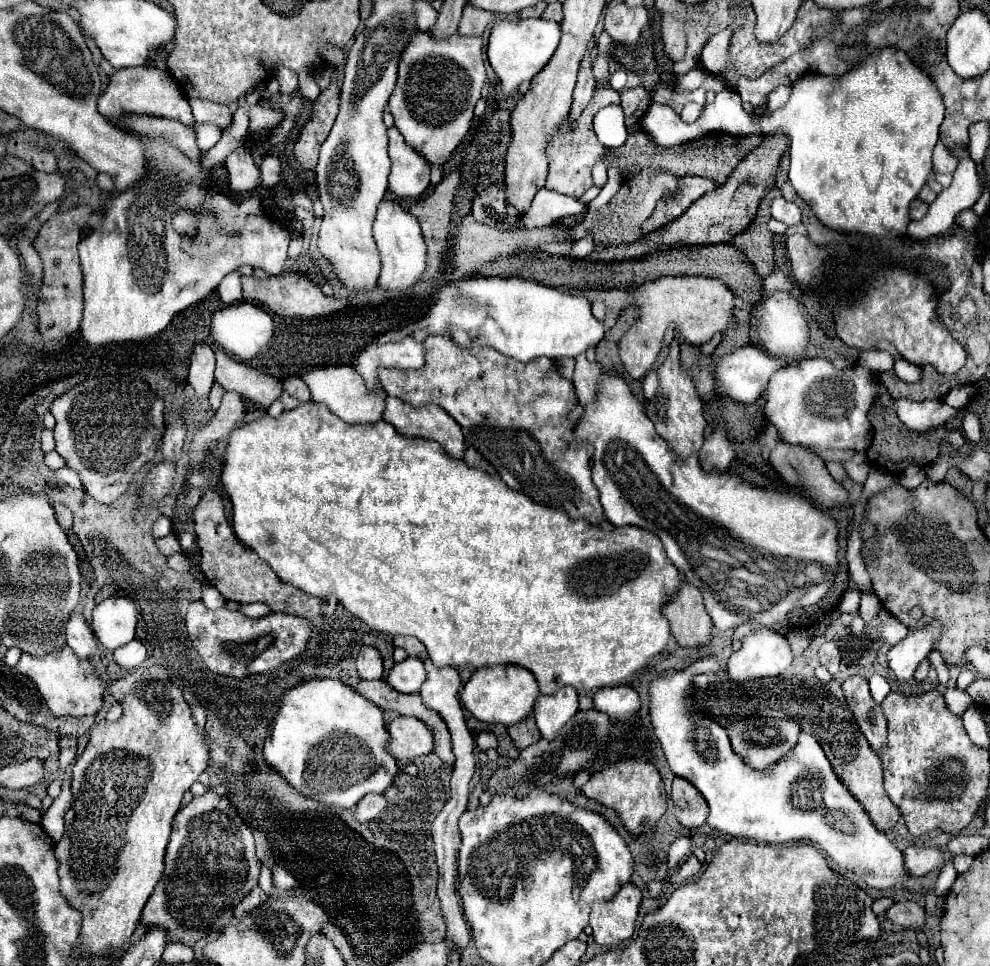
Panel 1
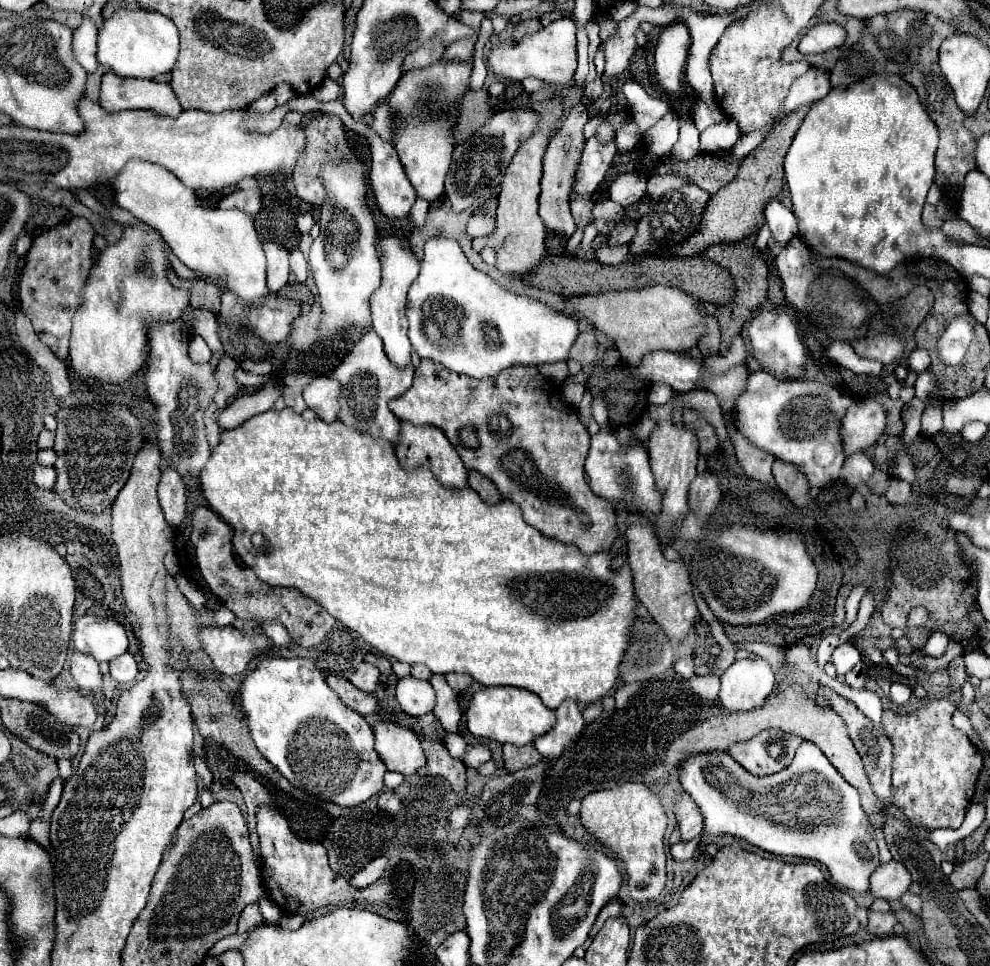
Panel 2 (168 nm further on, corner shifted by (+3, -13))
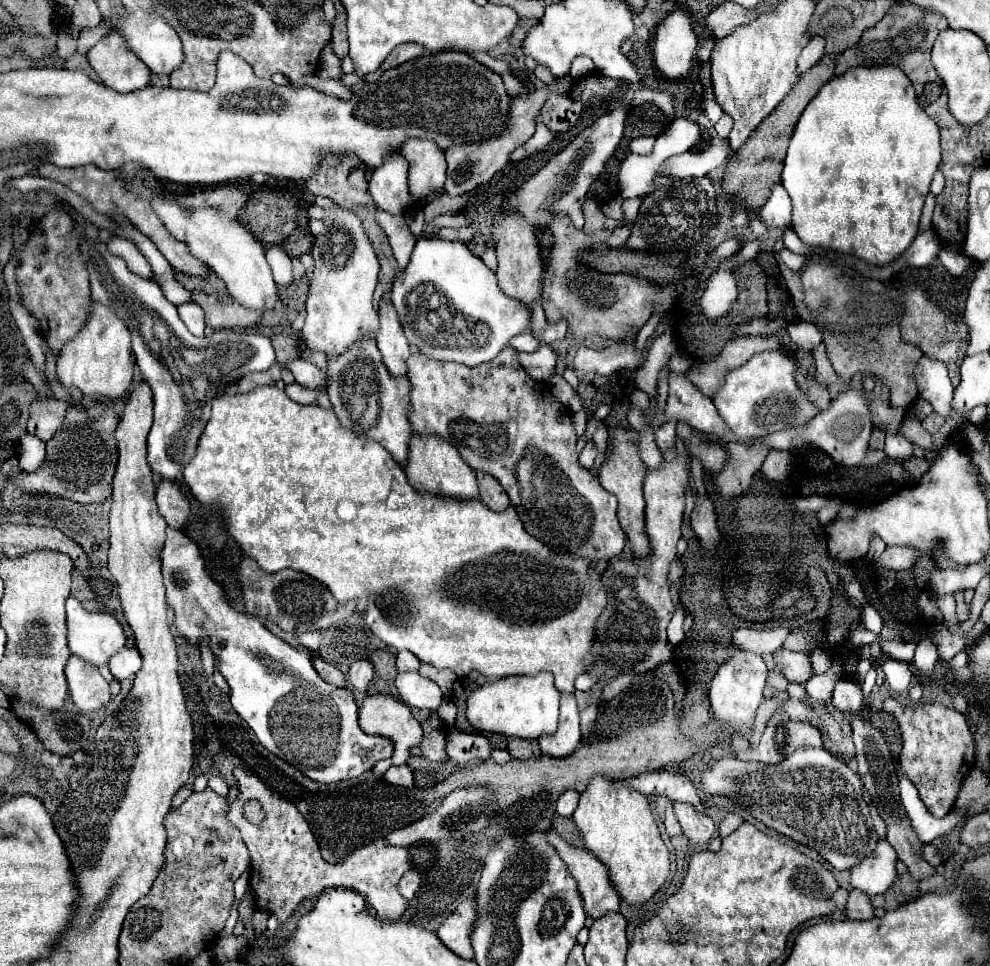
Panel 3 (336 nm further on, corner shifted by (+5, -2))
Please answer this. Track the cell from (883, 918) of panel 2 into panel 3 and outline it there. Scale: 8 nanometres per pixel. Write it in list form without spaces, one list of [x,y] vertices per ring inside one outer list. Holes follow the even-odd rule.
[[[850,890],[844,912],[852,920],[868,920],[870,916],[874,918],[874,908],[870,904],[870,896],[862,894],[862,890]]]

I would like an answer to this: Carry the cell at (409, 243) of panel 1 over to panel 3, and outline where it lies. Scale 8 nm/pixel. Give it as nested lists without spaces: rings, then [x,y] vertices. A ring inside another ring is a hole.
[[[380,304],[380,330],[378,330],[378,350],[382,354],[384,366],[392,376],[406,374],[406,360],[410,356],[410,348],[406,336],[402,334],[402,324],[394,314],[392,304]]]

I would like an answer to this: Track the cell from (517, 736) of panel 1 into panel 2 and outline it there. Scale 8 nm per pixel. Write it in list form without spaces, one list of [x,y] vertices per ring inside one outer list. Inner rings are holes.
[[[510,743],[504,745],[504,765],[508,771],[518,771],[538,761],[540,761],[540,753],[536,753],[536,747],[532,743],[522,745],[522,747],[516,747]]]

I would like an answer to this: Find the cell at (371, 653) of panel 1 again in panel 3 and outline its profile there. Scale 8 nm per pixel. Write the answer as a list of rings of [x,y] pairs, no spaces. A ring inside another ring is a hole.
[[[354,660],[350,664],[350,672],[348,672],[348,682],[352,688],[356,688],[358,692],[366,692],[368,684],[374,676],[374,666],[370,660]]]

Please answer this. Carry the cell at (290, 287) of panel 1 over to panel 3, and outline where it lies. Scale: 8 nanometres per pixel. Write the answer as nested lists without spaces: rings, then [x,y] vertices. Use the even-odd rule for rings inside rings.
[[[194,290],[192,300],[198,302],[204,310],[206,326],[220,330],[220,328],[250,328],[260,322],[260,312],[244,308],[242,304],[234,302],[230,296],[216,296],[204,294]]]

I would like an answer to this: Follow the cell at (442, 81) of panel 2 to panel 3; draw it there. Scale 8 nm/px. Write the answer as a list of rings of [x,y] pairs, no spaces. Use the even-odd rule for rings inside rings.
[[[410,138],[402,146],[402,156],[408,160],[408,188],[414,198],[428,198],[442,190],[446,180],[444,152],[430,140]]]

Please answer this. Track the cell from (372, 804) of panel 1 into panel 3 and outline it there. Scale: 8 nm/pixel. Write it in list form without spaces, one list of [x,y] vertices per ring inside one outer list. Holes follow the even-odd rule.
[[[408,764],[402,766],[390,766],[388,772],[384,774],[384,780],[394,784],[394,786],[404,786],[404,788],[412,788],[414,786],[414,772]]]

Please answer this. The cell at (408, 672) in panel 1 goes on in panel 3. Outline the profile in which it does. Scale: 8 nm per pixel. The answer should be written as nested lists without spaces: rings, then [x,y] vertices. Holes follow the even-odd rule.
[[[400,672],[396,678],[396,688],[408,706],[420,710],[436,710],[442,702],[440,686],[418,672]]]

